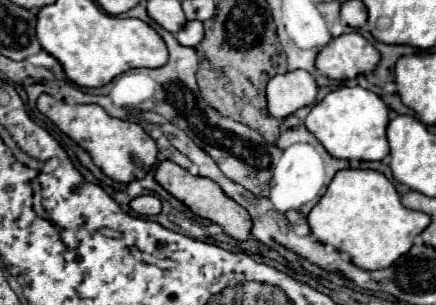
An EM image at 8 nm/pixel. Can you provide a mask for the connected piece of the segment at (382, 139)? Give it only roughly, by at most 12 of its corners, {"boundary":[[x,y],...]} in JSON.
{"boundary":[[339,87],[305,127],[331,157],[381,161],[389,107]]}

